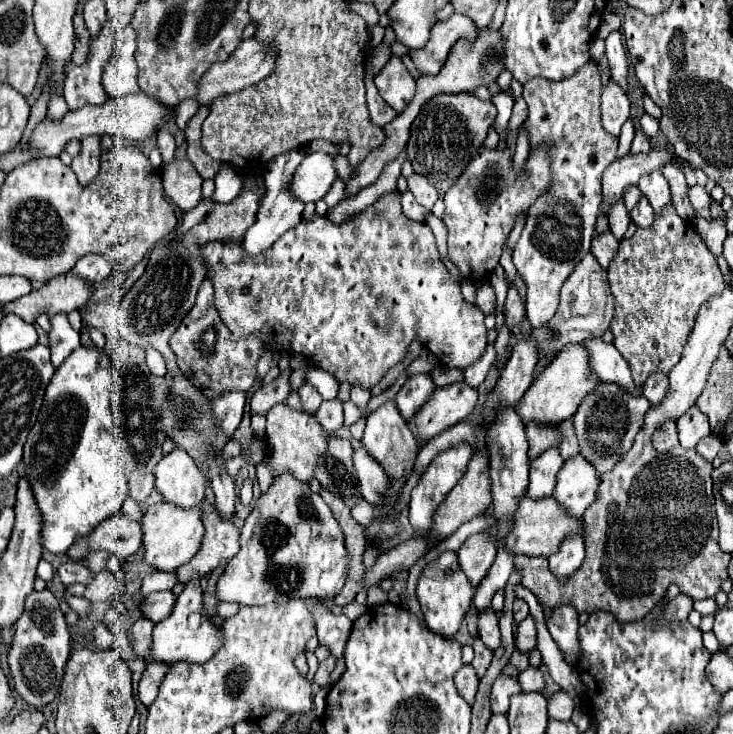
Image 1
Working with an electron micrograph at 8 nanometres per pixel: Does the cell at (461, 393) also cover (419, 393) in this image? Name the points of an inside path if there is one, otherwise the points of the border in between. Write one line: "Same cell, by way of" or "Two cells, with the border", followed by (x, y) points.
Two cells, with the border (408, 421), (413, 420), (419, 413), (419, 410), (429, 401), (430, 395), (433, 395), (436, 388)

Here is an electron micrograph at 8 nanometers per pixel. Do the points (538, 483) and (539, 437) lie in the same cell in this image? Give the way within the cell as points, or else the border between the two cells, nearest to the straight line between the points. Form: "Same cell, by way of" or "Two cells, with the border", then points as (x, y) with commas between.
Two cells, with the border (530, 459), (535, 459), (537, 456), (540, 456), (543, 452), (545, 452), (545, 450), (548, 450), (549, 448), (559, 447)

